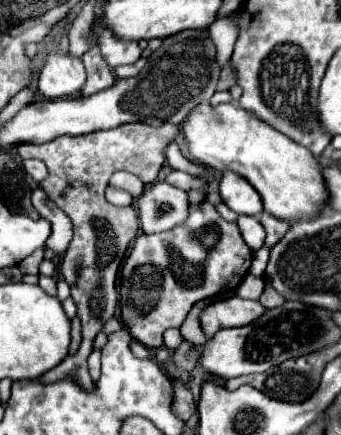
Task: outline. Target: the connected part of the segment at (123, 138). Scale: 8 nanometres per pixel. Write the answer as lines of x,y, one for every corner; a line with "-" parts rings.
142,122
120,124
110,130
98,130
82,136
64,136
56,138
48,144
28,144
18,146
18,154
22,158
40,158
48,166
48,178
40,184
42,190
54,198
58,208
62,208
72,224
74,238
70,248
62,258
62,276
70,284
72,300
78,306
78,316
82,320
82,344
76,354
62,360
54,370
36,378
40,384
52,384
64,378
72,378
84,390
94,390
94,382
90,380
86,358
92,352
94,336
102,330
102,324
114,316
118,306
116,292
116,274
126,256
130,242
138,234
138,216
134,208
118,208
106,202
104,190
108,186
110,176
116,170
140,172
144,176
158,176
164,150
170,142
176,140
180,128
178,126
148,126

